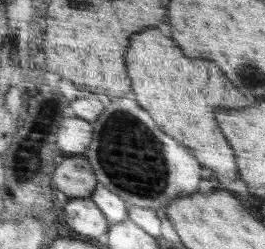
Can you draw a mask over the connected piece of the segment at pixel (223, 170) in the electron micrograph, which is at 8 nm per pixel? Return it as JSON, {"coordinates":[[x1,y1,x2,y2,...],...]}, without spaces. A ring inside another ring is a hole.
{"coordinates":[[171,27,149,28,141,36,133,36,133,48,129,48,129,76,133,76,135,100,141,100,141,108,149,108,157,116,157,124,169,132,175,140,193,150,201,164,221,176,235,178,235,156,219,126,213,112,217,108,243,108,247,98,225,78,225,74,209,60,185,58,181,48,171,40],[183,68,183,70,173,70]]}

